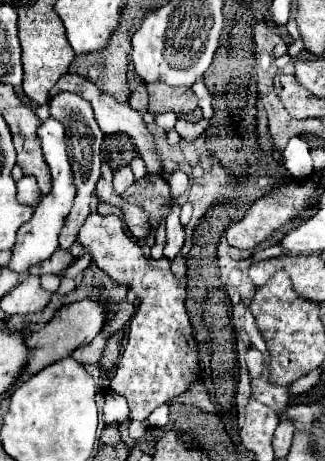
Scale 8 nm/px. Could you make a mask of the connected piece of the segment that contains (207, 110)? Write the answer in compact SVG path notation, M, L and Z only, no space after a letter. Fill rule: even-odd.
M203 80L193 84L193 92L199 98L199 106L207 118L213 116L213 92L203 84Z

